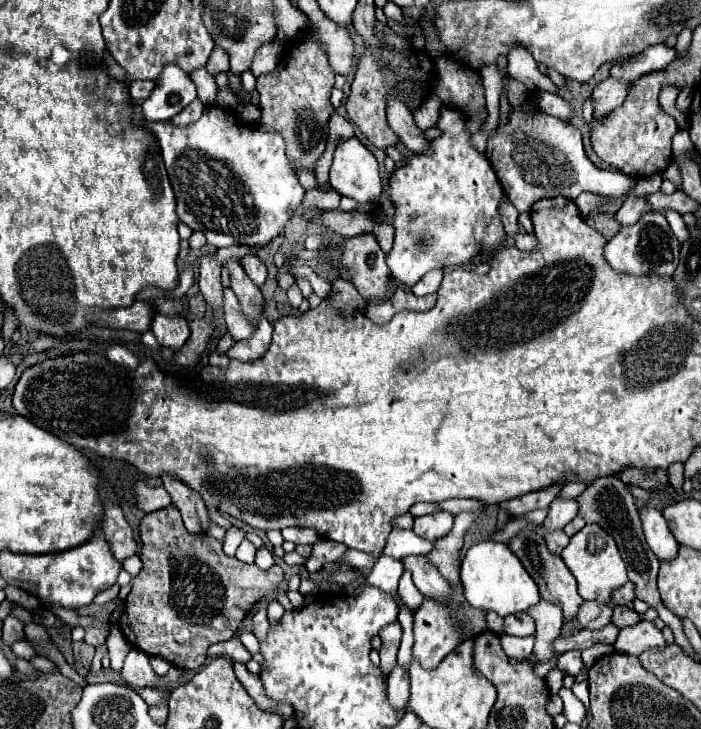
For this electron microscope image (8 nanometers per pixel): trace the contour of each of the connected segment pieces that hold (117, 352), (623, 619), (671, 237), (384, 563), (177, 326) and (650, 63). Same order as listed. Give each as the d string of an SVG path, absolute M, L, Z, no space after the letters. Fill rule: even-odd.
M111 346L107 352L107 360L115 366L123 366L127 370L135 370L137 368L137 358L125 348L125 346Z
M613 606L613 618L611 618L613 626L617 628L625 628L625 626L635 626L641 622L641 616L629 608L629 606Z
M647 212L635 226L621 228L617 236L605 244L605 260L619 274L671 276L679 262L679 242L663 214Z
M380 557L369 575L366 576L364 585L354 590L351 595L359 595L367 585L373 585L393 596L397 594L399 602L403 602L397 592L398 580L403 571L404 567L400 560L391 557Z
M157 314L157 318L153 318L151 332L161 346L177 352L189 338L189 324L185 318L165 318L165 314Z
M657 44L657 46L651 46L649 50L637 54L629 64L613 64L611 76L613 78L623 78L623 80L635 82L643 74L663 70L675 58L677 58L675 48L669 48L667 44Z

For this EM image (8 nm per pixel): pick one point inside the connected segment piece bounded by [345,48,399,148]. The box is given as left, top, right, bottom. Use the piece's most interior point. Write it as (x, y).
(366, 106)

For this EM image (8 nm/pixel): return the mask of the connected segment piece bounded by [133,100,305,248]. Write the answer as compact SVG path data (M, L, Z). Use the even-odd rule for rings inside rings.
M133 100L133 124L145 126L157 136L169 180L177 198L177 214L191 230L205 234L207 244L225 248L233 244L243 246L265 246L269 244L285 224L293 210L303 202L305 190L293 174L289 160L285 158L285 140L279 134L269 134L255 124L243 124L233 112L219 106L205 106L201 118L187 126L175 126L173 122L151 122L145 118L141 104Z

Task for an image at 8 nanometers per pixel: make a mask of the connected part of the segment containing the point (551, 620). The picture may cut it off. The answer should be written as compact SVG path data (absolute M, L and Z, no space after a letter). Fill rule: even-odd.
M539 602L529 610L529 614L535 618L537 632L535 632L535 648L533 656L537 662L547 662L553 658L553 640L559 636L563 618L561 618L561 608L557 604L549 602Z

